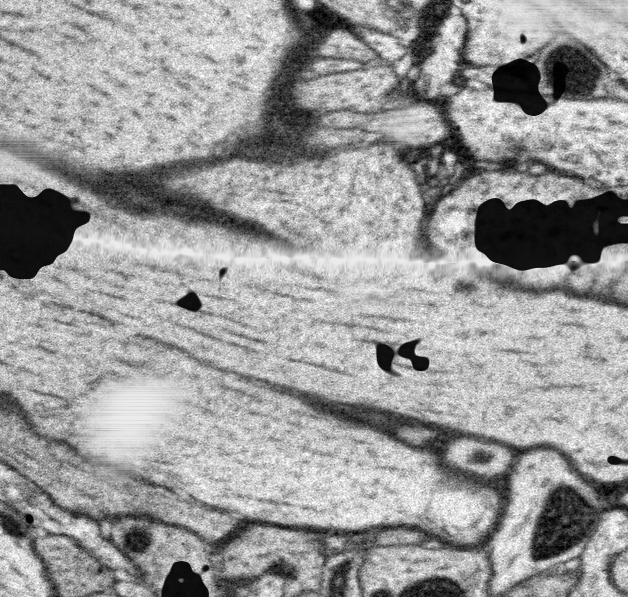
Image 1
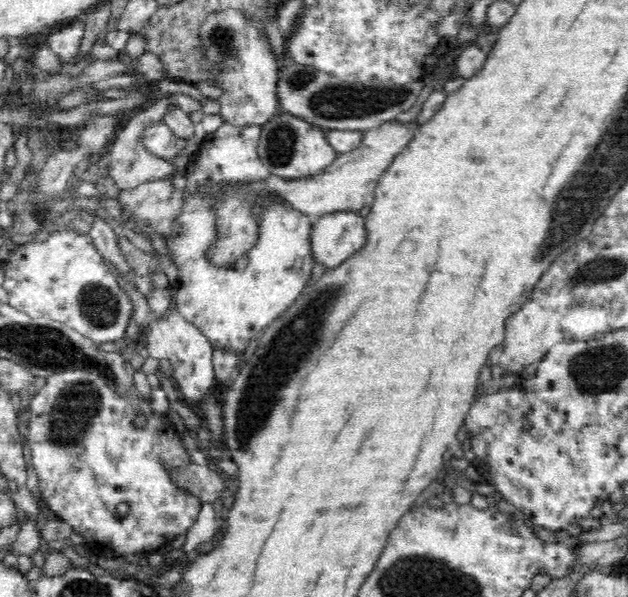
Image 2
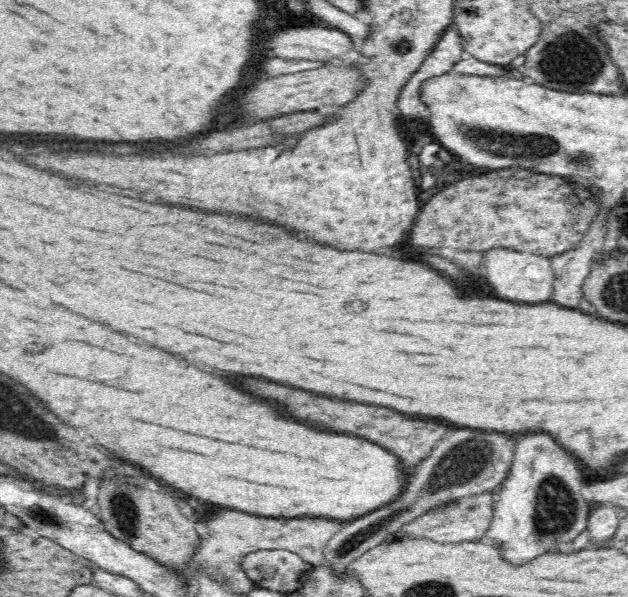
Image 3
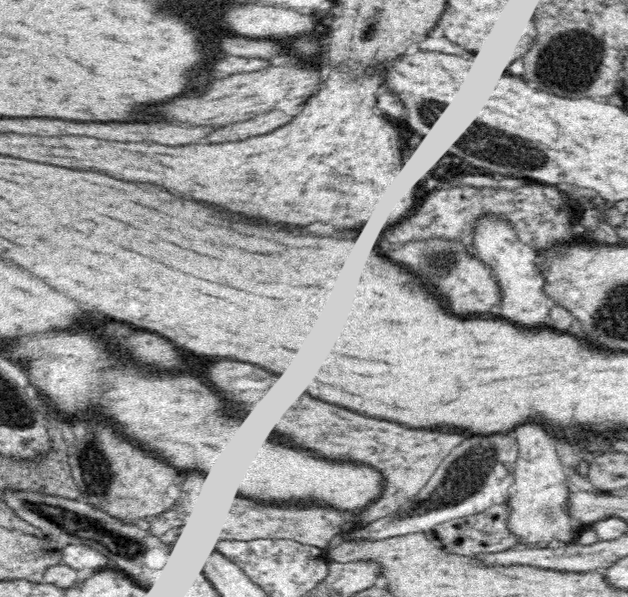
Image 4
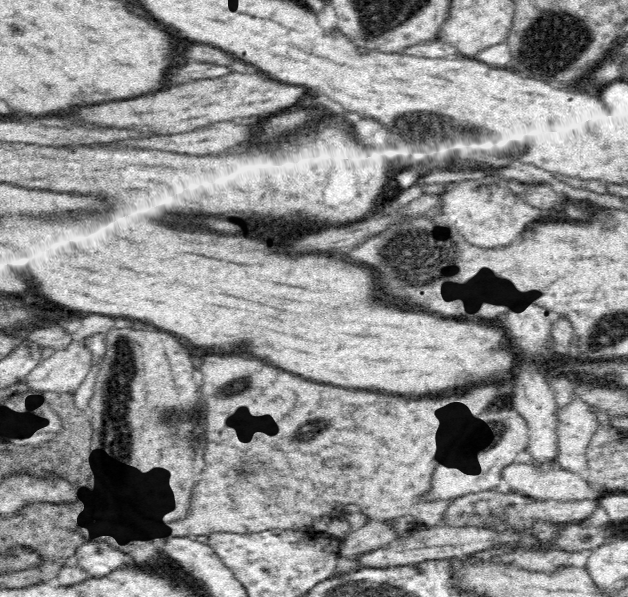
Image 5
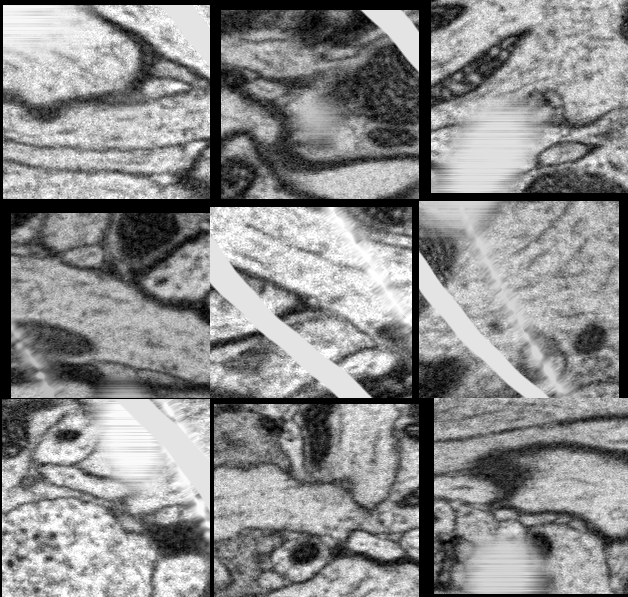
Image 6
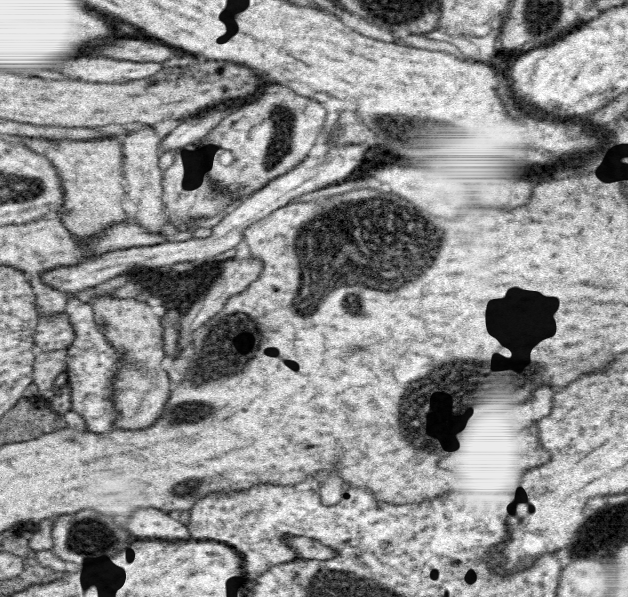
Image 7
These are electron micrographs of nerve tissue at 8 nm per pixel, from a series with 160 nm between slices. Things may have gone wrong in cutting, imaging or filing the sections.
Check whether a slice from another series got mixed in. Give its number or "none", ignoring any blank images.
2

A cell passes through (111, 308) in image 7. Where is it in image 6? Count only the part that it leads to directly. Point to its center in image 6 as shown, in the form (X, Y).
(347, 424)

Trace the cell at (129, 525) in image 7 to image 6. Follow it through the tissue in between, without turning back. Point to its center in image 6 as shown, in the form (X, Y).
(385, 551)

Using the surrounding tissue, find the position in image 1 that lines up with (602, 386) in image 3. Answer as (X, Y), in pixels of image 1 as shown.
(607, 386)

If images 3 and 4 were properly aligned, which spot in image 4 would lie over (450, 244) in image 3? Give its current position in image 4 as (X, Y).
(459, 245)

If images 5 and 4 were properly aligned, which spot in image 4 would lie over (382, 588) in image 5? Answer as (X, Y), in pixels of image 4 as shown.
(382, 596)

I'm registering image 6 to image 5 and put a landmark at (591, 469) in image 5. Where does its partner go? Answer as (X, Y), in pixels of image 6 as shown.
(169, 478)

